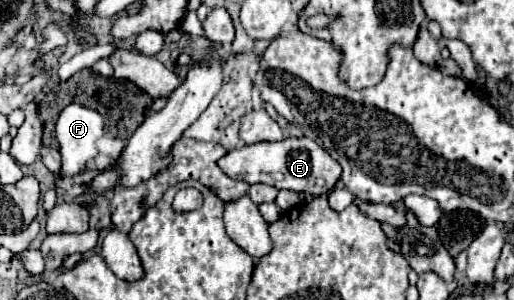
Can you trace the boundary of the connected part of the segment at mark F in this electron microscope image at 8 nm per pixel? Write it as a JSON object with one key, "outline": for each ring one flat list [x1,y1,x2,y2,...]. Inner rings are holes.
{"outline":[[67,105,57,123,55,133,59,141,59,151,63,159,63,171,77,175,89,159,93,159,99,149,97,141,103,135,103,117,83,105]]}

